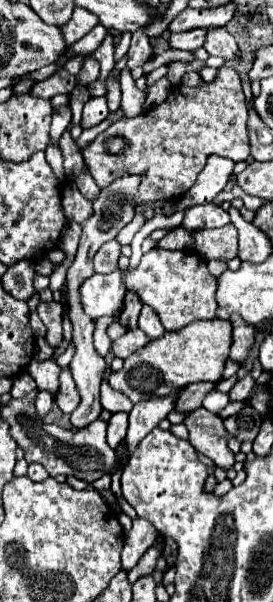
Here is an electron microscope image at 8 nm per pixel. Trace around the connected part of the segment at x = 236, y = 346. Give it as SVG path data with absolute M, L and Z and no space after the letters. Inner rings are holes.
M229 317L233 323L233 347L231 347L231 361L243 365L249 357L253 343L255 343L255 327L249 327L247 323L241 323L241 319Z

